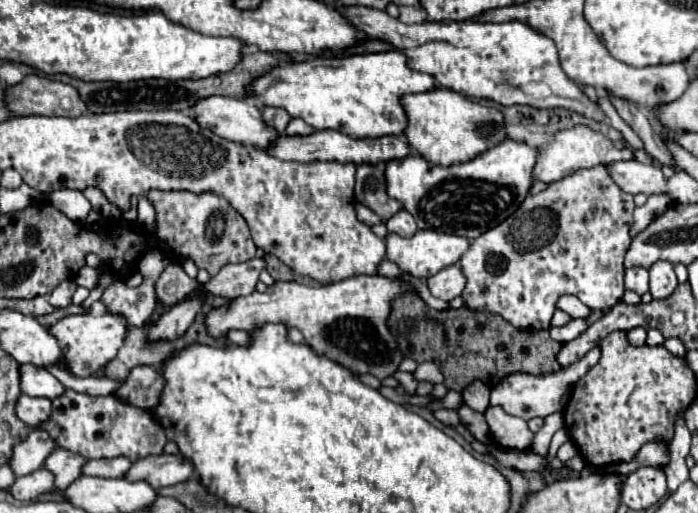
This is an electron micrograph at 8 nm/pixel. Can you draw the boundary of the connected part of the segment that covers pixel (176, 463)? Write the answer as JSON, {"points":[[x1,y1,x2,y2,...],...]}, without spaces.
{"points":[[160,454,160,456,148,456,144,460,134,462,134,468,126,474,128,480,146,480,154,488,160,486,174,486,178,482,186,482,192,478,194,466,190,460,174,454]]}

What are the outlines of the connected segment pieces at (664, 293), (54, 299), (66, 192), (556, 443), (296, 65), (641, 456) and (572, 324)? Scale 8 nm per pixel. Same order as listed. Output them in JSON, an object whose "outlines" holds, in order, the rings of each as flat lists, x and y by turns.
{"outlines":[[[656,262,650,266,650,294,654,298,668,298,678,286,674,266,670,262]],[[64,280,50,296,48,296,48,302,54,306,54,308,66,308,70,306,70,292,76,290,76,282,74,280]],[[62,188,62,190,54,190,50,194,42,194,44,200,48,200,50,204,54,204,60,212,64,212,66,216,70,216,70,220,84,224,92,204,84,198,84,194,80,190,70,190,70,188]],[[562,428,562,430,558,430,556,434,554,434,554,438,552,438,552,444,550,444,548,451,548,458,556,457,556,450,564,444,564,442,568,442,570,440,570,434,568,434,568,430,566,428]],[[398,52,358,54,346,58,308,58,302,62,288,62,266,76,258,78,250,90,266,106,284,108,292,118,300,118,316,130,338,130,354,138,366,136,400,136,408,126,402,106,404,94,428,92,438,88,432,74,412,70,408,58]],[[646,442,638,454,630,462,618,462,604,466,604,472,620,472,620,474,632,474,642,466,654,466,654,468,666,468,670,462,670,450,664,442]],[[578,318,578,320,570,320,570,322,568,322,566,326,562,326,562,328,552,328,552,330,550,330,550,336,552,336,556,342,566,344,566,342,578,338,586,328,588,328,586,320,580,320,580,318]]]}

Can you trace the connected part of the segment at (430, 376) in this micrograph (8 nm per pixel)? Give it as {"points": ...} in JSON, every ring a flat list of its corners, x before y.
{"points":[[420,364,420,366,412,372,412,376,414,376,416,380,428,380,428,382,432,382,432,384,442,382,442,374,438,372,438,368,434,368,434,364]]}

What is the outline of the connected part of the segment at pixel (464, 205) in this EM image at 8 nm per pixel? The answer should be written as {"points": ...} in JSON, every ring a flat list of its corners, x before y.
{"points":[[504,140,478,158,456,166,438,166,420,154,410,154,402,160,386,162,386,192,390,198,402,202,404,210,414,216,418,228,474,240,514,214,518,204,528,196,534,160,536,148,514,140]]}

